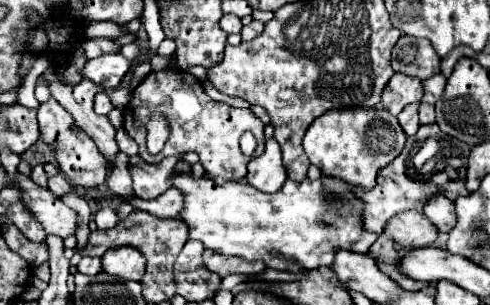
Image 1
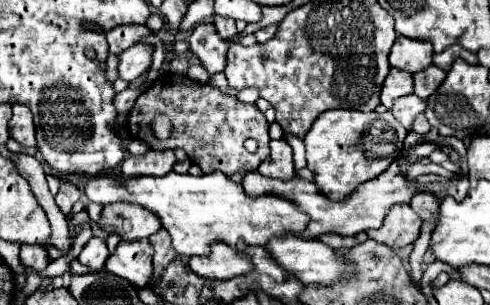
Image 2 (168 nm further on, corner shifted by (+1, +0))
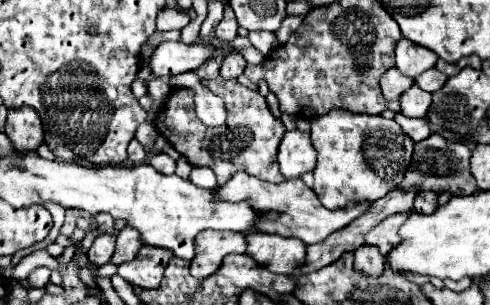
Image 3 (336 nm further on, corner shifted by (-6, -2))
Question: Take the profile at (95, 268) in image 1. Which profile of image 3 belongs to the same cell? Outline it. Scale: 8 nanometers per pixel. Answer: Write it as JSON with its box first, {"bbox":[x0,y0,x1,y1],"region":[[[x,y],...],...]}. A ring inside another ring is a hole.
{"bbox":[88,235,114,265],"region":[[[100,235],[94,239],[90,251],[88,251],[88,259],[94,263],[94,265],[104,265],[108,263],[108,259],[112,257],[112,251],[114,251],[114,235]]]}

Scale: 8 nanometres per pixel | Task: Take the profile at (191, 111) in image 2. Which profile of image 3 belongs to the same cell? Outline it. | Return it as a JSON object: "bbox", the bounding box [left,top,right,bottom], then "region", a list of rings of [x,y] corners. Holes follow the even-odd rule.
{"bbox":[156,77,286,185],"region":[[[222,77],[214,79],[212,81],[212,91],[224,99],[226,103],[226,109],[228,109],[228,119],[224,125],[220,127],[206,127],[204,123],[200,123],[200,119],[196,117],[194,113],[194,103],[192,103],[192,97],[194,97],[194,91],[192,89],[176,89],[170,93],[170,121],[166,117],[166,111],[162,111],[158,117],[156,117],[156,127],[158,131],[174,145],[174,149],[184,155],[192,165],[196,167],[210,167],[214,173],[216,173],[216,179],[218,179],[218,185],[224,185],[228,183],[228,179],[238,173],[238,171],[246,171],[250,175],[256,175],[258,179],[264,179],[264,181],[282,181],[282,173],[278,169],[278,145],[286,133],[286,127],[280,119],[276,119],[270,109],[268,109],[268,103],[266,99],[258,93],[258,91],[250,91],[248,87],[240,85],[238,81],[226,81]]]}

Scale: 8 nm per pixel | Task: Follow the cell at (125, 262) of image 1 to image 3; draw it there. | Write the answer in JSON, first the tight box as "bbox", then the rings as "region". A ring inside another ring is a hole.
{"bbox":[118,247,174,289],"region":[[[142,247],[142,253],[132,263],[122,263],[118,267],[118,275],[124,277],[128,283],[134,283],[142,289],[156,289],[172,257],[174,257],[172,251],[160,251],[156,247]]]}

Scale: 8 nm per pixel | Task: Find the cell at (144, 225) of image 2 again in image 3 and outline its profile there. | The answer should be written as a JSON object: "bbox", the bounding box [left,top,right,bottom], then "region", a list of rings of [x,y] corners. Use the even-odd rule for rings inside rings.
{"bbox":[110,231,142,265],"region":[[[120,231],[120,235],[116,235],[116,251],[114,251],[110,263],[122,265],[126,261],[132,261],[140,247],[142,247],[140,239],[136,239],[134,231]]]}

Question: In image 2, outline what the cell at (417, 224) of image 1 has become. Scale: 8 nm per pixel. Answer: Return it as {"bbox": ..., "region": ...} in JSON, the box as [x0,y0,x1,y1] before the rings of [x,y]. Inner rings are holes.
{"bbox":[369,205,421,249],"region":[[[395,205],[387,217],[385,225],[381,229],[369,229],[369,239],[389,245],[391,249],[407,247],[417,241],[421,233],[421,217],[409,207],[409,205]]]}

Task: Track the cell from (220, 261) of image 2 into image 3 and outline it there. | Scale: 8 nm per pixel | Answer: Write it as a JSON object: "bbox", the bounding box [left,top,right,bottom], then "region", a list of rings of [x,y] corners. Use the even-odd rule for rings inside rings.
{"bbox":[190,231,246,279],"region":[[[202,231],[196,237],[196,255],[190,261],[190,273],[196,279],[206,279],[220,267],[224,255],[246,253],[246,239],[234,231]]]}

